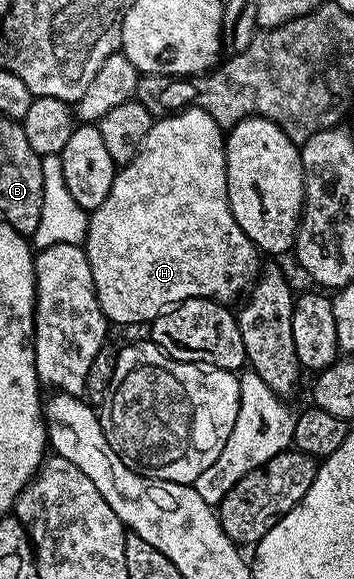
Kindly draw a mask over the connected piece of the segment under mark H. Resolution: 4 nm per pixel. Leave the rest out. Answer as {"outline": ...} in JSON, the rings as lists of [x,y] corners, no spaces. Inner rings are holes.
{"outline":[[[192,106],[184,108],[182,112],[156,119],[152,123],[139,153],[116,171],[115,181],[109,190],[109,198],[105,198],[105,202],[101,202],[101,206],[90,213],[87,222],[85,251],[89,270],[93,274],[97,302],[112,325],[143,323],[146,325],[158,318],[160,312],[170,309],[176,304],[182,304],[184,300],[217,300],[221,304],[230,305],[231,300],[237,299],[236,301],[238,301],[241,294],[250,289],[261,272],[261,267],[259,268],[261,253],[254,242],[245,234],[245,230],[241,230],[241,226],[237,226],[237,218],[233,218],[233,210],[229,206],[229,198],[227,197],[225,132],[208,112]]]}

